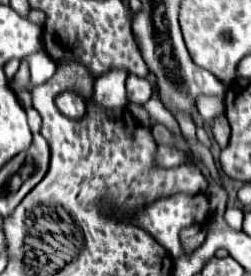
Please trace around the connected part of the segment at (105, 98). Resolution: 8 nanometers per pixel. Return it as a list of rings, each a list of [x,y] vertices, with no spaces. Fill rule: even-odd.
[[[113,68],[95,80],[95,94],[93,102],[103,108],[123,108],[127,106],[127,92],[125,92],[125,80],[127,80],[127,70],[123,68]]]

